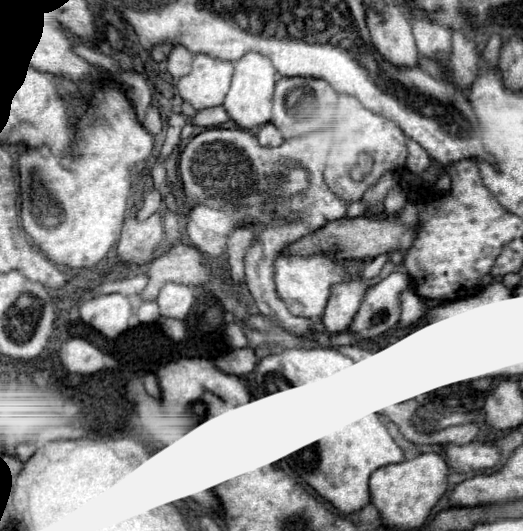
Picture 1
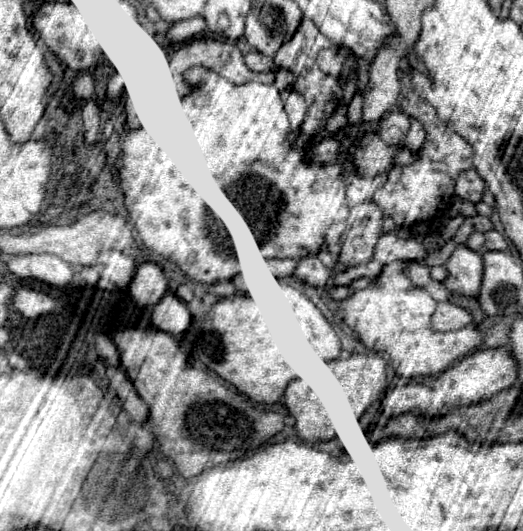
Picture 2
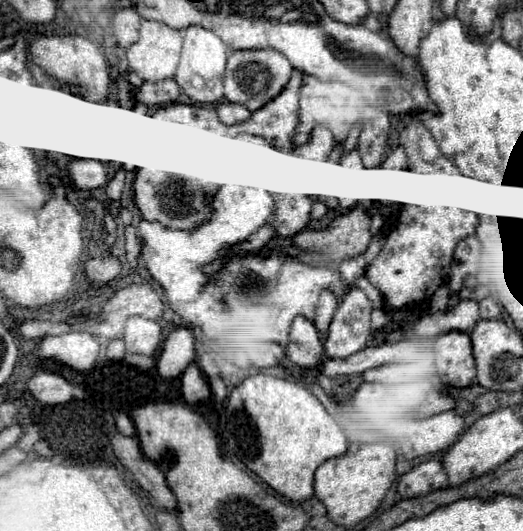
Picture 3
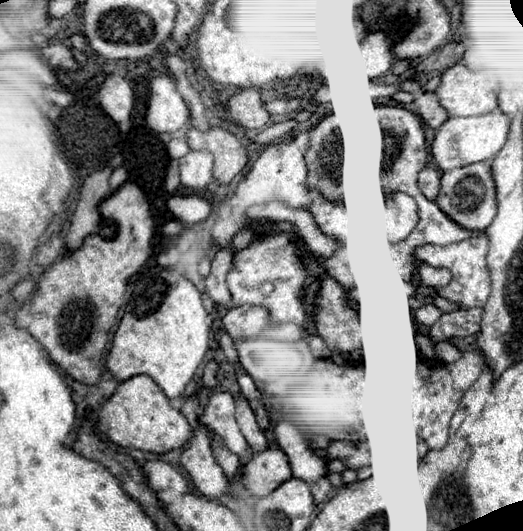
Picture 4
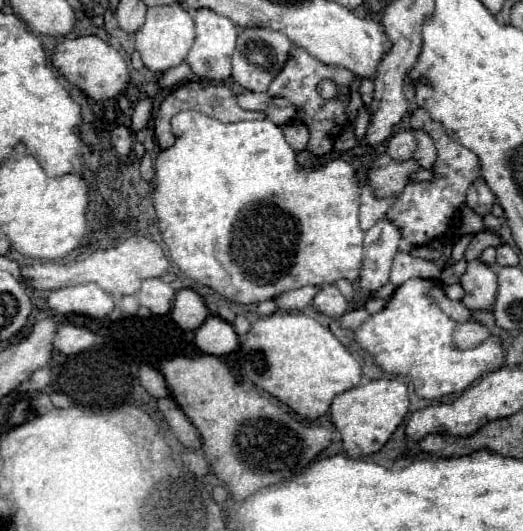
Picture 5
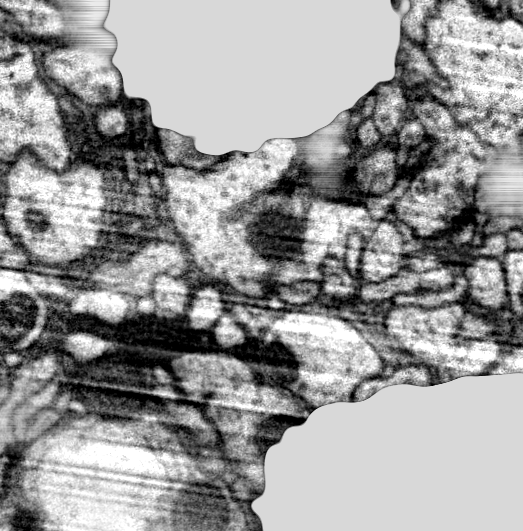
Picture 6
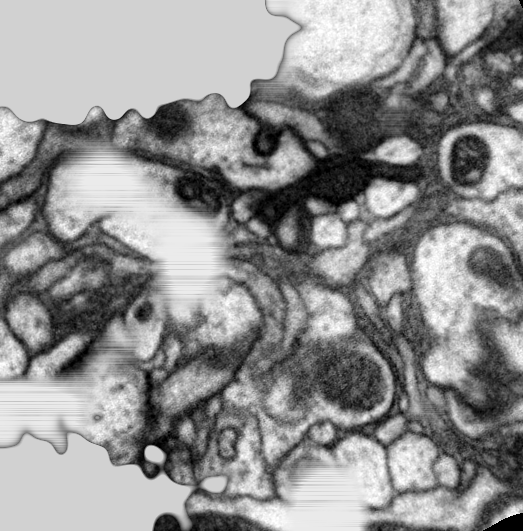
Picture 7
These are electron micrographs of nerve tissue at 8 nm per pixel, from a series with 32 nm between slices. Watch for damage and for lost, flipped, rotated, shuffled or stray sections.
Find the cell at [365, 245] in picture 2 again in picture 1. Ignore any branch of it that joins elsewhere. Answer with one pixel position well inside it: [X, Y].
[379, 312]

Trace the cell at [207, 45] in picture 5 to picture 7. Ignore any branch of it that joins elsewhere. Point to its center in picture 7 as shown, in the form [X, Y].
[360, 459]

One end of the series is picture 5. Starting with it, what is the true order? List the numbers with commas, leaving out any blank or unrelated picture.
5, 2, 6, 3, 4, 7, 1

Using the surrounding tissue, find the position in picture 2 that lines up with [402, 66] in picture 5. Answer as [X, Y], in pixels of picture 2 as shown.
[398, 48]

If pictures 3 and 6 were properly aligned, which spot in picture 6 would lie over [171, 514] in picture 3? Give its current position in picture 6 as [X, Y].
[213, 447]

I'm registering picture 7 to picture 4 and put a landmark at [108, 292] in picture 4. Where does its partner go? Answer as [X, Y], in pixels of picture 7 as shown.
[203, 151]

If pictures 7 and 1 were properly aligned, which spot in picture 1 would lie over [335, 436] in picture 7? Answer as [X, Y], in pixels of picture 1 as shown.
[261, 128]

